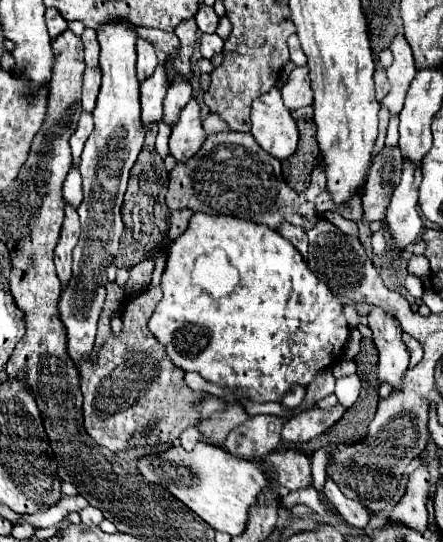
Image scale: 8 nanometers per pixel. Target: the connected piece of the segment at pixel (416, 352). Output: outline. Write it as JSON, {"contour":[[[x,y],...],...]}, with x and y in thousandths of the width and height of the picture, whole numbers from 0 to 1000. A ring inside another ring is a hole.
{"contour":[[[910,614],[910,629],[914,629],[914,637],[919,637],[919,640],[923,640],[923,648],[928,648],[923,677],[937,677],[937,673],[955,662],[955,640],[950,640],[950,633],[946,633],[941,625],[923,622],[923,614]]]}

